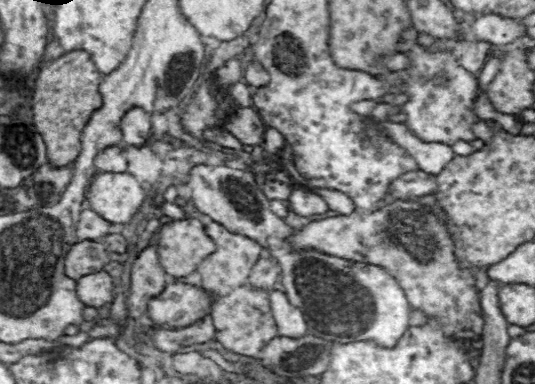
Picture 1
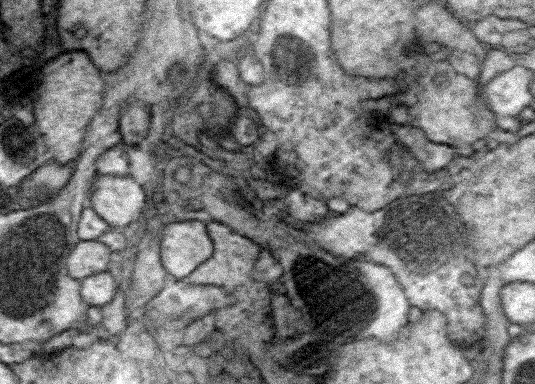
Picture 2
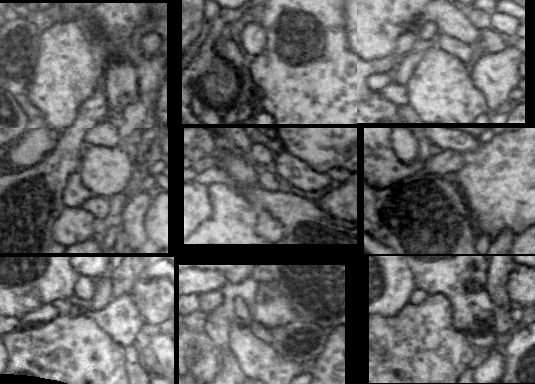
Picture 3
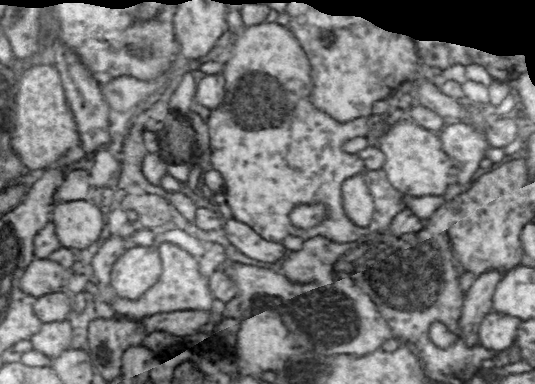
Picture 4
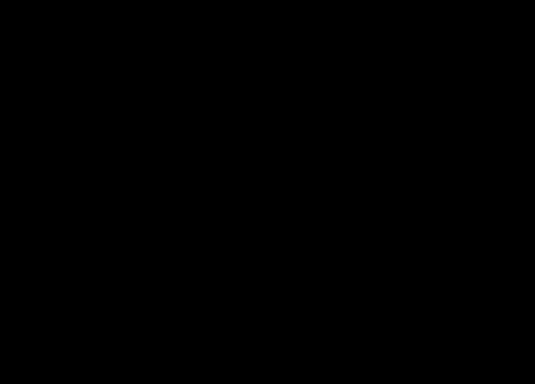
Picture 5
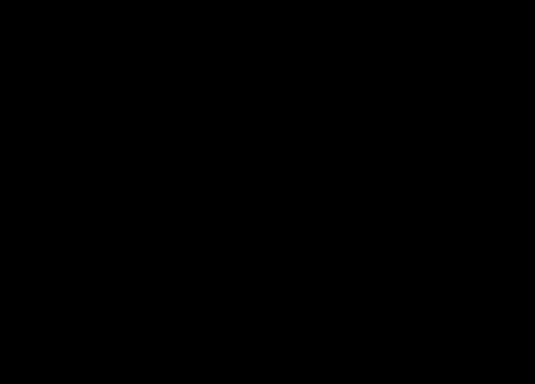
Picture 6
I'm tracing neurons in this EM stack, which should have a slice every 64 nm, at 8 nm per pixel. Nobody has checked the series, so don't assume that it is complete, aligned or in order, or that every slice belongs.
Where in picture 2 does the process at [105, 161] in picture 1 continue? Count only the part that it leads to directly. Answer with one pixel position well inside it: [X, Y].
[113, 163]

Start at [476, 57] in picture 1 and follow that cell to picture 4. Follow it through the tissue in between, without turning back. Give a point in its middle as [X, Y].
[432, 121]

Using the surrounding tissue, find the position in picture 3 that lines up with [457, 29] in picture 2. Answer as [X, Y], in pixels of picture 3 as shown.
[451, 8]

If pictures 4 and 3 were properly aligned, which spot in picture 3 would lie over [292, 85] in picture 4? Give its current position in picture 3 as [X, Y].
[332, 25]

